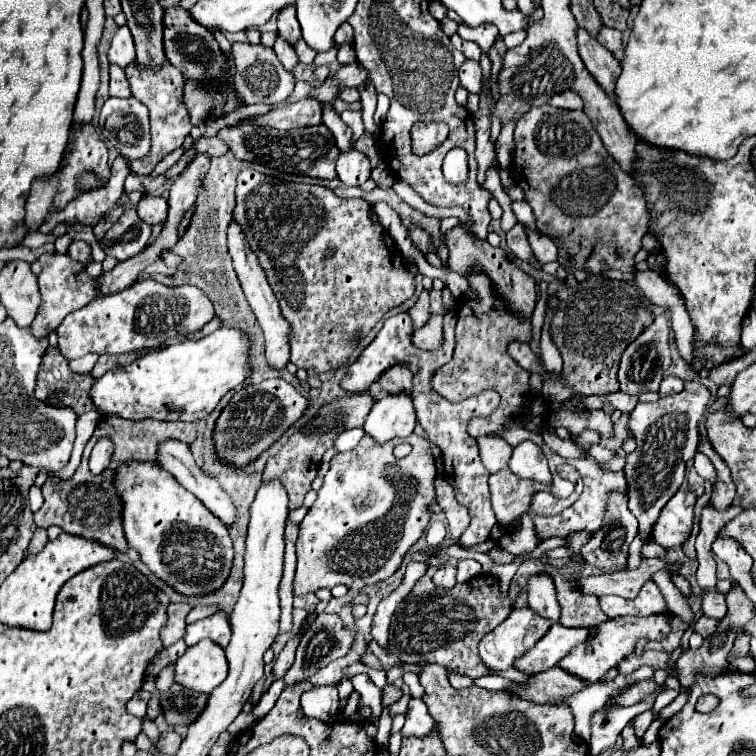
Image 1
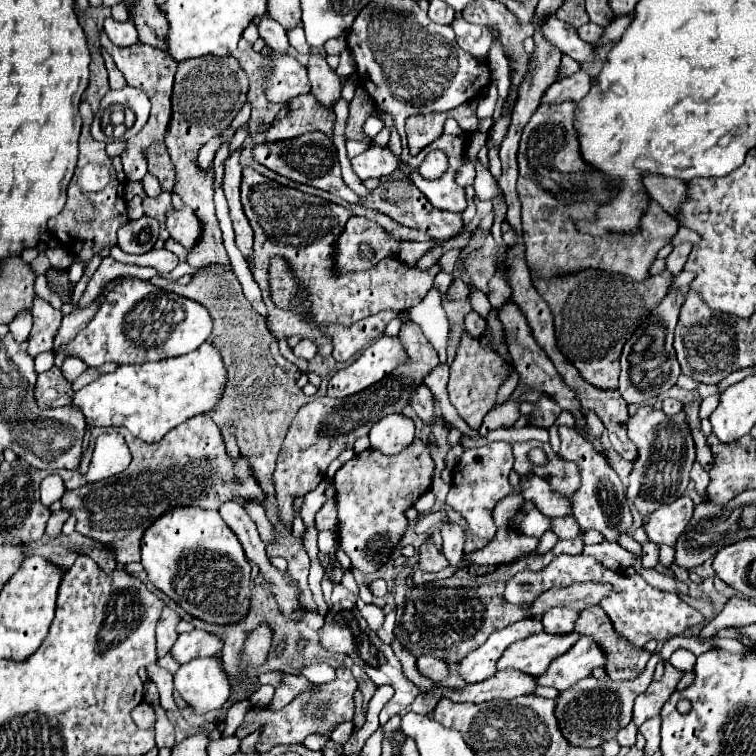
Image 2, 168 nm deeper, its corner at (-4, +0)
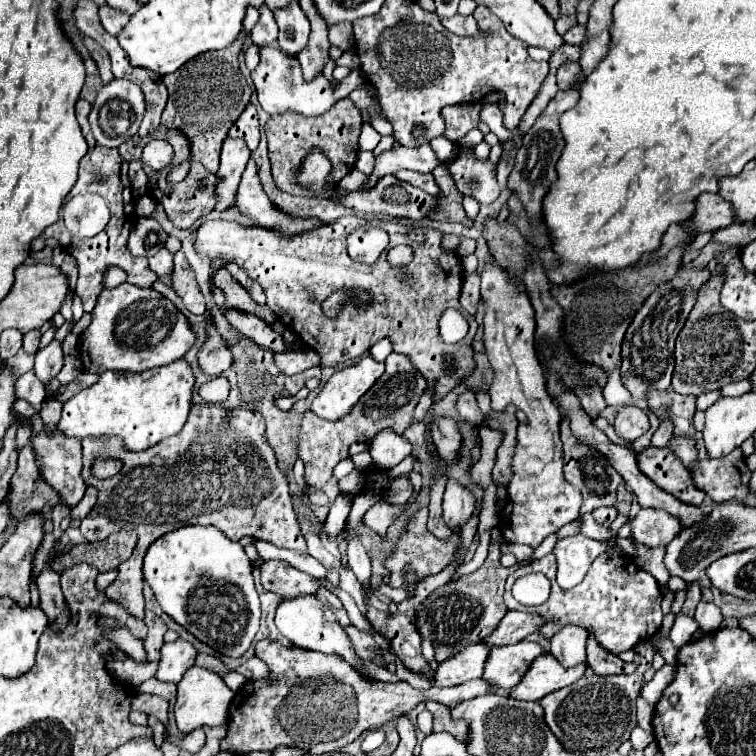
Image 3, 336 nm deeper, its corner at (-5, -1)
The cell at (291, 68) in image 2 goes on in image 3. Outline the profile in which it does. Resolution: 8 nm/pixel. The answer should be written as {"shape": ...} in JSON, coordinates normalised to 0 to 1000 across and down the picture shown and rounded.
{"shape":[[[362,61],[344,63],[344,85],[339,93],[333,93],[331,103],[336,108],[347,146],[354,148],[357,153],[376,151],[376,148],[392,148],[392,151],[402,151],[402,153],[423,153],[423,151],[434,148],[434,143],[439,143],[439,138],[463,127],[466,119],[471,119],[474,114],[479,114],[484,108],[484,101],[476,90],[468,90],[455,106],[450,106],[450,111],[444,116],[431,106],[429,98],[418,101],[418,106],[402,106],[397,82]]]}

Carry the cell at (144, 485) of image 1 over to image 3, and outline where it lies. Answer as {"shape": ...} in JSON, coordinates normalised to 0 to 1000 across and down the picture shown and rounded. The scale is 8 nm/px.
{"shape":[[[251,696],[235,698],[233,704],[222,704],[206,720],[196,725],[190,738],[190,767],[204,780],[204,788],[217,812],[222,812],[233,825],[246,831],[265,849],[283,857],[288,865],[317,870],[331,857],[344,820],[344,794],[336,778],[333,765],[333,743],[325,735],[323,725],[315,717],[302,714],[283,696]]]}

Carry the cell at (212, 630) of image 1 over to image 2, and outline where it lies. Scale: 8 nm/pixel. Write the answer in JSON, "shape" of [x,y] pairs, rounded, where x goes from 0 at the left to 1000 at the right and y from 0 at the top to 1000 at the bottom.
{"shape":[[[255,832],[250,837],[239,837],[234,851],[226,858],[226,866],[242,880],[247,874],[253,874],[255,869],[269,869],[269,866],[284,866],[292,864],[295,858],[295,848],[274,835],[266,832]]]}

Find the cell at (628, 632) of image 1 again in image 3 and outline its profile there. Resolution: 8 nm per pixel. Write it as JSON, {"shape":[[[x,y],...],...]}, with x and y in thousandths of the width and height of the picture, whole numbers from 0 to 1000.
{"shape":[[[717,865],[704,876],[704,884],[698,884],[693,899],[688,899],[688,905],[675,913],[675,923],[709,929],[722,918],[762,902],[765,897],[772,894],[772,886],[775,886],[772,878],[749,886],[733,868]]]}

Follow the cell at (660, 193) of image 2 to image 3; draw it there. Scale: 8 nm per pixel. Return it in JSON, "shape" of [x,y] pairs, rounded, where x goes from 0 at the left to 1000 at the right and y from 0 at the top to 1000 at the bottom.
{"shape":[[[931,254],[929,259],[923,259],[921,280],[907,294],[907,299],[921,307],[937,307],[950,302],[963,302],[971,294],[974,294],[974,286],[971,286],[968,267],[958,265],[952,257]]]}

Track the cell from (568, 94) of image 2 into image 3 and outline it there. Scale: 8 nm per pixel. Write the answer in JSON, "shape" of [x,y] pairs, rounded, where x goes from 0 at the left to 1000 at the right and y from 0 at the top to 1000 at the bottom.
{"shape":[[[746,82],[738,95],[735,95],[735,108],[738,108],[738,116],[746,119],[746,116],[754,116],[759,111],[759,106],[767,106],[767,111],[772,108],[772,103],[767,103],[767,87],[765,82]]]}

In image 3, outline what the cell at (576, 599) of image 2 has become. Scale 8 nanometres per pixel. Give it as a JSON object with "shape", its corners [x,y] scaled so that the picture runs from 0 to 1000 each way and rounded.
{"shape":[[[675,807],[664,823],[659,825],[659,831],[651,836],[651,841],[646,841],[646,847],[638,847],[646,854],[672,854],[680,849],[693,847],[698,839],[704,839],[720,817],[706,815],[706,812],[693,812],[693,810],[680,810]]]}

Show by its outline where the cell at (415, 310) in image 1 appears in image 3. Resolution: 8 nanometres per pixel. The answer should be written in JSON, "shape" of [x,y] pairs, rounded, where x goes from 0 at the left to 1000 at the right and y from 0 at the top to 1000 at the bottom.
{"shape":[[[519,466],[508,481],[511,481],[508,495],[474,529],[466,545],[455,550],[452,556],[434,558],[434,556],[415,550],[415,545],[405,545],[399,556],[399,566],[397,566],[397,601],[394,603],[402,608],[405,635],[413,648],[426,646],[437,635],[442,616],[460,603],[460,590],[466,585],[492,585],[497,571],[505,571],[508,566],[519,566],[519,571],[532,577],[534,569],[540,566],[545,542],[550,540],[563,513],[563,503],[556,497],[556,492],[542,481],[542,476],[534,468]]]}

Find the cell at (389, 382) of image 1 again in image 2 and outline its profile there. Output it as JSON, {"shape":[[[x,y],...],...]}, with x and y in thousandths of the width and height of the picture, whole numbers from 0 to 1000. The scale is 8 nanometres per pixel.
{"shape":[[[557,507],[549,515],[549,522],[544,522],[544,538],[549,541],[549,546],[562,557],[570,560],[570,554],[575,552],[575,538],[573,538],[573,522],[567,517],[567,512],[562,507]]]}

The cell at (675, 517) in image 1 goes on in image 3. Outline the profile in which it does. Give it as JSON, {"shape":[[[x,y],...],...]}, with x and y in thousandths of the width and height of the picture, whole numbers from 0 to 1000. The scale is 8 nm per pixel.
{"shape":[[[849,672],[839,685],[833,685],[836,714],[852,722],[881,722],[899,704],[899,690],[878,675]]]}

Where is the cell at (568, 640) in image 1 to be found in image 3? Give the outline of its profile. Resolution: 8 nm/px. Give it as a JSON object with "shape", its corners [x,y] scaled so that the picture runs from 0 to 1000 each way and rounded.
{"shape":[[[696,847],[675,854],[651,857],[638,897],[648,905],[656,905],[659,910],[680,910],[698,886],[698,881],[706,876],[706,870],[714,865],[714,852]]]}

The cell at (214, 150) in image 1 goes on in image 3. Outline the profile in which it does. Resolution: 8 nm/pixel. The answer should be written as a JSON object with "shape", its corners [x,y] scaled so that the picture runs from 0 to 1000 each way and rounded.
{"shape":[[[328,138],[325,146],[317,151],[317,156],[310,161],[310,167],[302,175],[307,183],[323,183],[331,198],[341,196],[344,188],[344,169],[341,169],[341,153],[336,138]]]}

